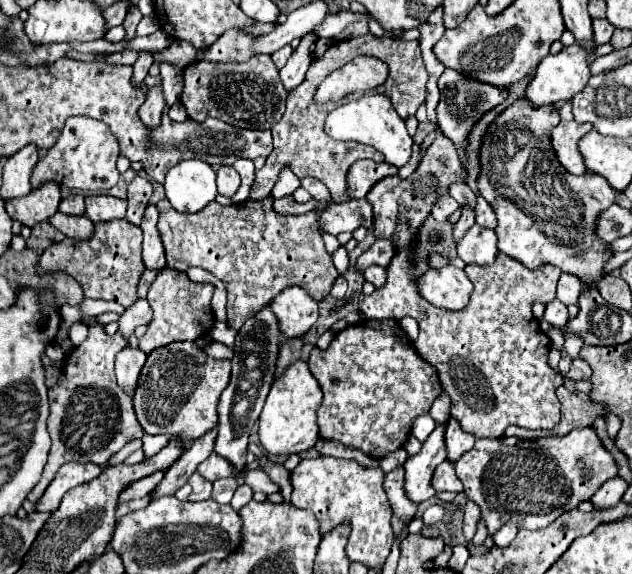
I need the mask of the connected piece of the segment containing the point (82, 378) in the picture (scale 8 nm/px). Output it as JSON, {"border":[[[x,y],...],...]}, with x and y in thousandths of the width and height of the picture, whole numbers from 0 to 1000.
{"border":[[[165,564],[142,568],[139,589],[117,606],[101,631],[101,648],[89,669],[76,683],[79,690],[79,725],[76,725],[76,753],[82,763],[82,780],[76,794],[76,808],[63,840],[47,854],[44,871],[60,875],[76,843],[85,836],[92,815],[111,801],[123,805],[149,805],[165,812],[177,791],[184,791],[203,767],[225,763],[228,749],[222,746],[209,697],[199,690],[180,659],[180,627],[184,617],[199,603],[199,592],[190,582],[171,585],[165,578]]]}

